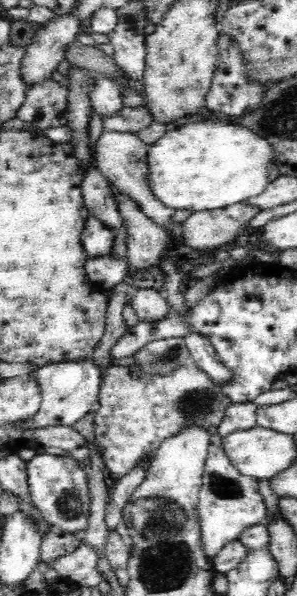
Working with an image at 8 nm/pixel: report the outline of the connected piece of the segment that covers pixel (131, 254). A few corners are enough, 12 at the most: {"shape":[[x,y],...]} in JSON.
{"shape":[[109,184],[127,228],[126,257],[139,273],[156,267],[169,235]]}

